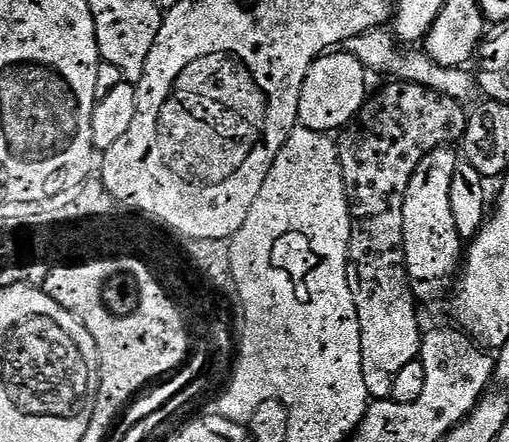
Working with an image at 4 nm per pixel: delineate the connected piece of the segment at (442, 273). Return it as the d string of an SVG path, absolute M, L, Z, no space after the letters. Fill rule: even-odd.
M437 146L412 172L408 192L404 196L404 260L414 288L415 299L430 302L446 289L459 273L464 258L464 240L456 232L452 217L452 172L456 172L460 158L450 146Z

